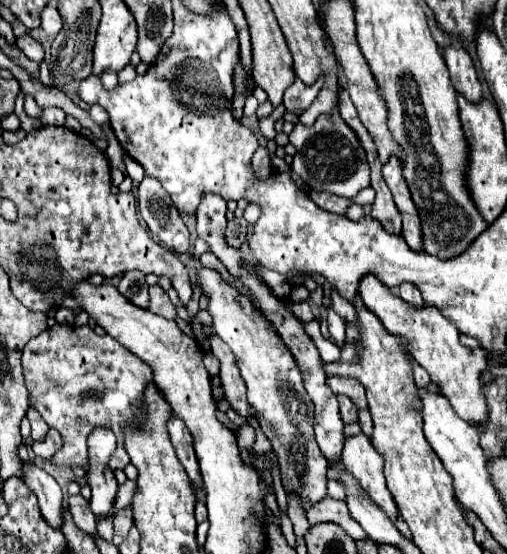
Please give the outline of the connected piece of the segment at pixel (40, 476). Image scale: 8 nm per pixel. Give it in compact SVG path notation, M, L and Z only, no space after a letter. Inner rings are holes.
M24 465L24 483L34 491L40 503L40 513L46 519L48 525L54 529L60 529L64 523L62 517L62 491L60 485L54 481L52 475L48 475L44 469L36 465Z

